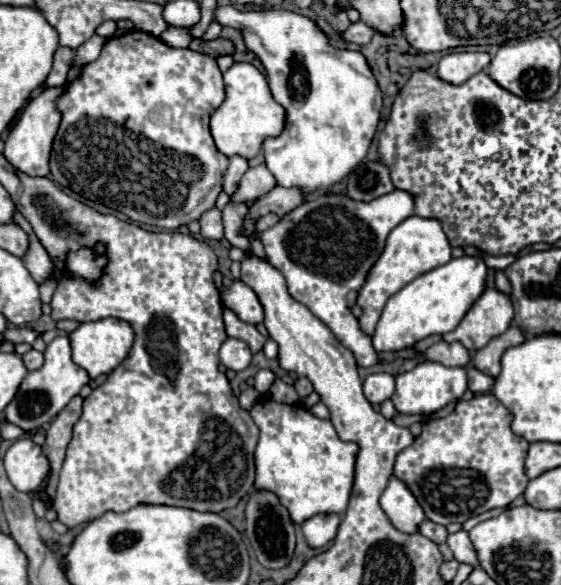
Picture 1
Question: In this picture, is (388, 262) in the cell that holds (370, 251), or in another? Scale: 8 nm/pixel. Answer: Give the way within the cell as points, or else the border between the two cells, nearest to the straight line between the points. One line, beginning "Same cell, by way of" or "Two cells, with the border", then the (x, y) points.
Two cells, with the border (360, 291), (366, 283), (370, 270), (372, 270), (374, 264), (377, 264), (378, 258), (382, 255), (390, 232), (398, 224), (401, 224)

